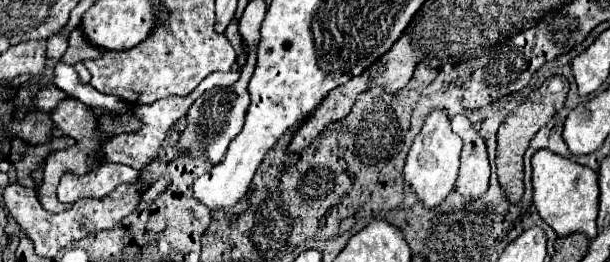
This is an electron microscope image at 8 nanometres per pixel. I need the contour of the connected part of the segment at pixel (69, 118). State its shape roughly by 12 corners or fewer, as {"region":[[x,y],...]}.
{"region":[[61,100],[55,128],[77,144],[45,158],[37,198],[49,212],[71,206],[57,200],[59,180],[83,172],[101,144],[91,108]]}

